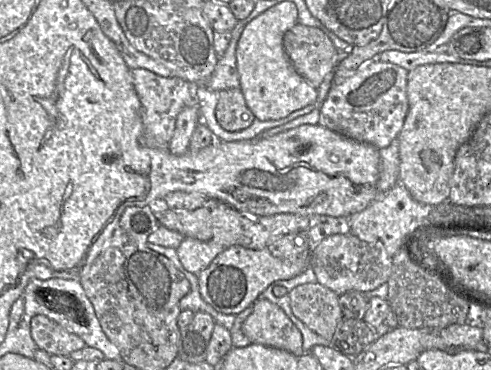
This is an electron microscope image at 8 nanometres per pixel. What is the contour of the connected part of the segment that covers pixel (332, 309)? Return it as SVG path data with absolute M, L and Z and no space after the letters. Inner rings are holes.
M318 281L302 284L290 292L290 305L294 315L329 341L332 341L343 318L338 302L339 295Z

